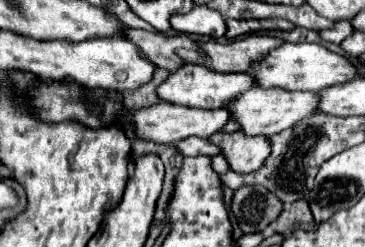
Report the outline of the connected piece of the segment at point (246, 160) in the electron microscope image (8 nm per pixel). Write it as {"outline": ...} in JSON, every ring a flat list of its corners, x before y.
{"outline":[[216,132,208,138,212,144,220,146,222,154,228,158,234,172,250,174,264,166,270,156,270,140,264,136,244,136,244,132]]}

